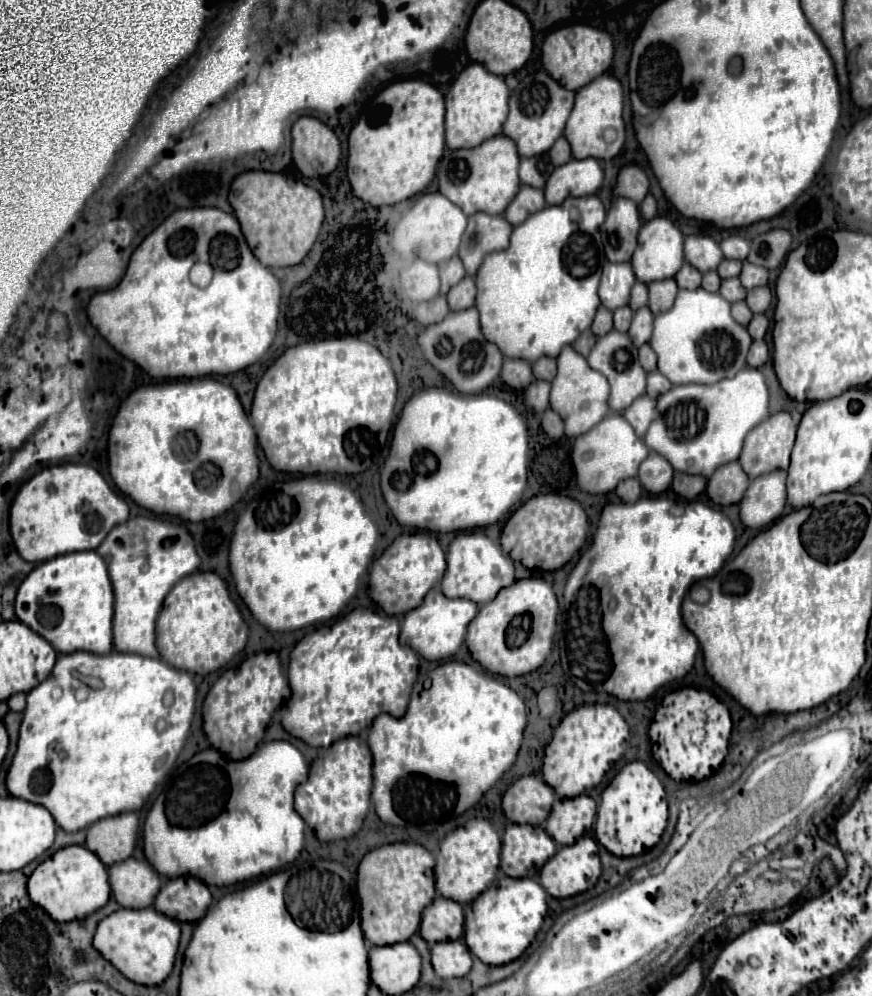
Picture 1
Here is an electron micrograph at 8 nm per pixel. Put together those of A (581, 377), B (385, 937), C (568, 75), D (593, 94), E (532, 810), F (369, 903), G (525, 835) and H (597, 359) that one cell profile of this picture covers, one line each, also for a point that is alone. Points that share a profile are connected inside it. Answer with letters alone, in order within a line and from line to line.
A
B F
C
D
E
G
H

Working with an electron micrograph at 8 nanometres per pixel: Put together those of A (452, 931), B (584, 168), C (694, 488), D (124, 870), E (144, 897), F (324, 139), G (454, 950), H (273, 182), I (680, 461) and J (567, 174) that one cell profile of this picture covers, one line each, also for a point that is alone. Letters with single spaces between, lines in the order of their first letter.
A
B J
C
D E
F
G
H
I

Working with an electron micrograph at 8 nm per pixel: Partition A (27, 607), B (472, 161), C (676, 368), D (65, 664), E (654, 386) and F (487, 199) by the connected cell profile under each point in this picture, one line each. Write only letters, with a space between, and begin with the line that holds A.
A
B F
C
D
E

